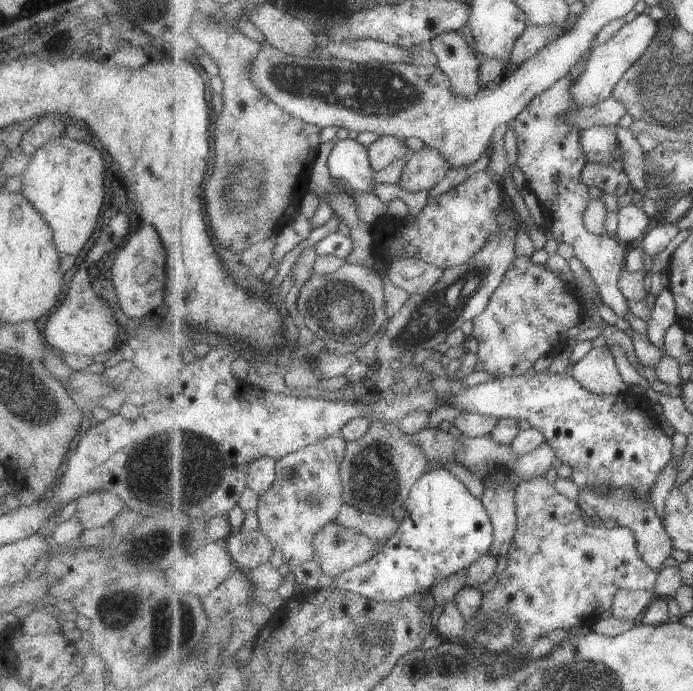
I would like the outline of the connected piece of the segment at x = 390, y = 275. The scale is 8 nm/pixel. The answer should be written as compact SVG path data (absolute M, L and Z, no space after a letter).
M405 256L390 262L387 270L387 278L397 288L404 289L411 296L429 292L439 282L439 279L443 276L443 271L442 268L431 263L426 263L421 259Z

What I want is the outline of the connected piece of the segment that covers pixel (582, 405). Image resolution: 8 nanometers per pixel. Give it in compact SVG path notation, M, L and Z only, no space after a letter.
M543 370L539 373L534 372L533 376L526 373L515 375L514 377L503 375L494 378L492 382L478 384L473 387L467 386L460 394L449 394L451 395L449 396L449 398L451 398L449 401L451 402L451 406L461 410L461 412L467 411L470 413L494 416L497 420L504 419L505 417L518 421L527 420L531 427L535 427L546 436L547 442L552 444L561 462L572 468L571 480L581 491L594 488L598 488L600 491L612 491L613 489L629 487L639 496L649 499L652 496L652 488L659 478L659 473L663 470L664 466L667 466L667 464L672 461L671 458L673 458L673 452L671 452L671 450L673 450L673 440L671 440L671 436L665 434L665 430L663 430L663 426L661 426L661 418L655 413L655 410L653 410L654 397L650 393L647 395L636 395L633 392L627 391L626 393L616 395L596 395L594 392L587 390L578 380L575 380L575 377L569 376L569 374L562 376L561 373L550 374L547 370Z

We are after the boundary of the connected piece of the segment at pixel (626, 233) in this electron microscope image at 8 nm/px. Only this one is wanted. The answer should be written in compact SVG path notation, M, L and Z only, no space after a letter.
M635 199L620 210L620 225L616 237L624 244L642 240L652 226L651 217L647 216L639 206L642 206L640 200Z

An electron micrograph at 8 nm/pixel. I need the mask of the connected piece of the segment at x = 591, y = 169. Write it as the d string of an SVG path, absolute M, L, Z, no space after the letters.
M588 161L582 172L582 179L586 185L595 186L599 191L623 196L629 190L630 176L619 168L603 163Z

